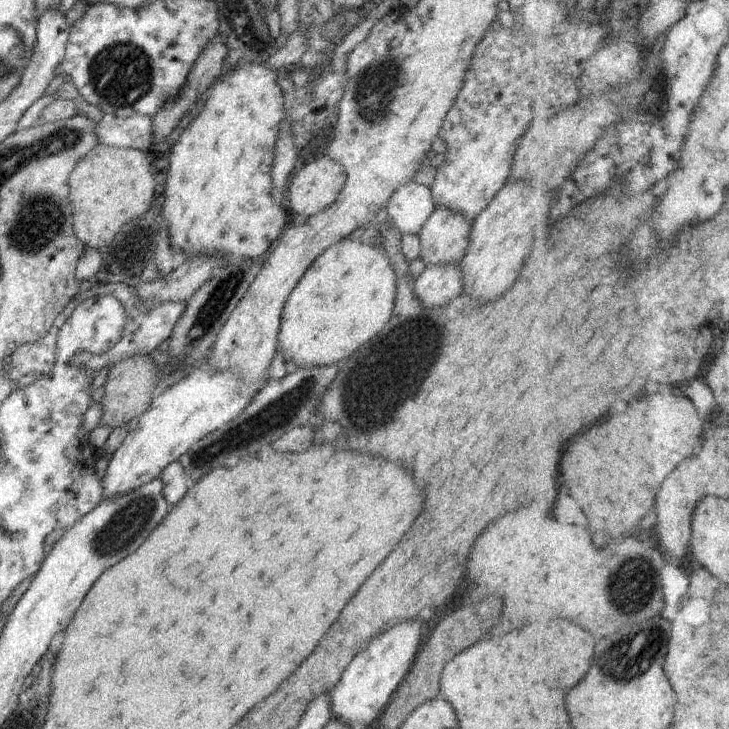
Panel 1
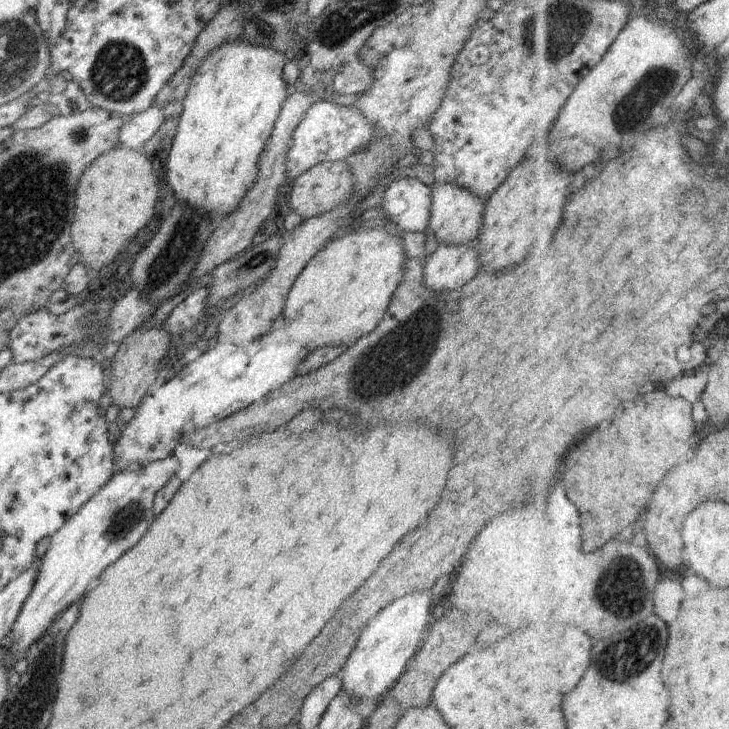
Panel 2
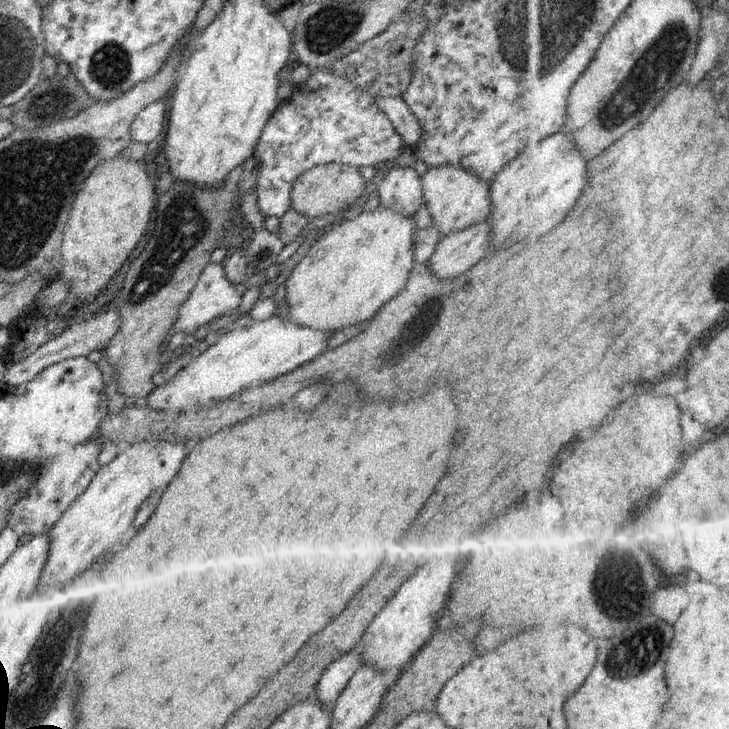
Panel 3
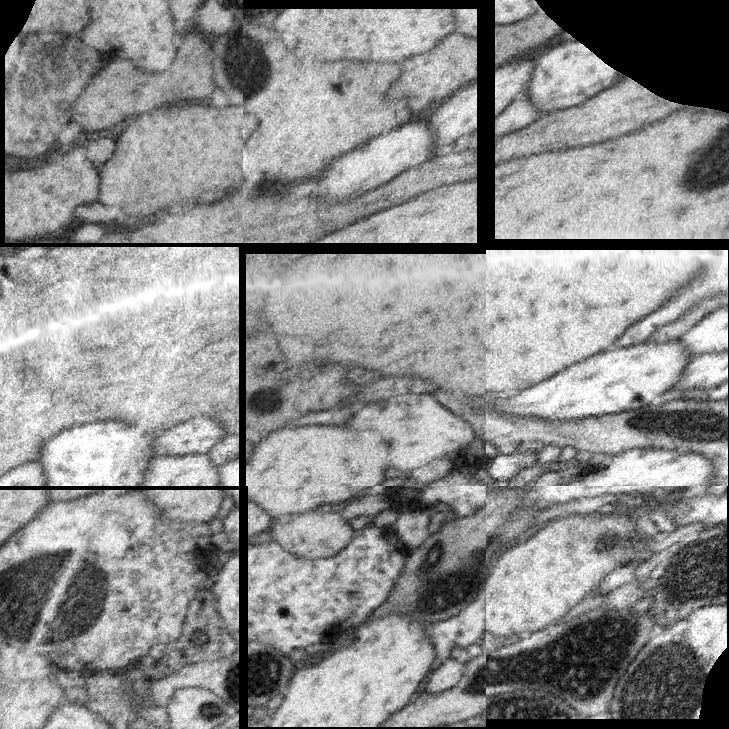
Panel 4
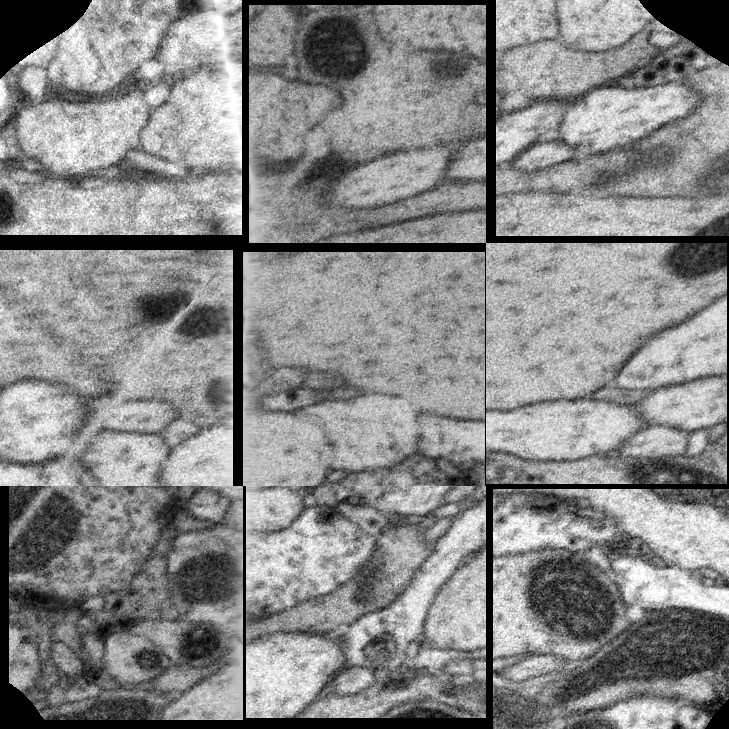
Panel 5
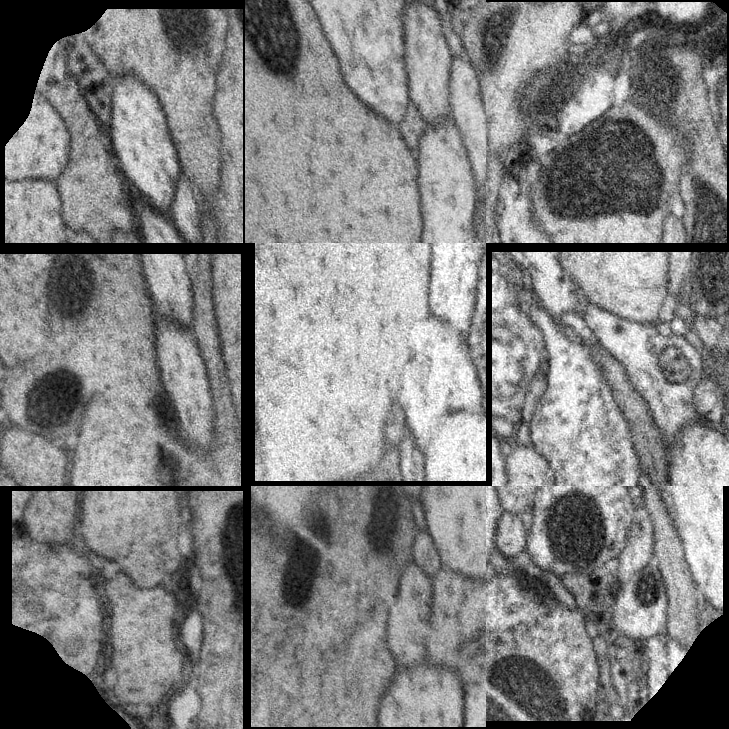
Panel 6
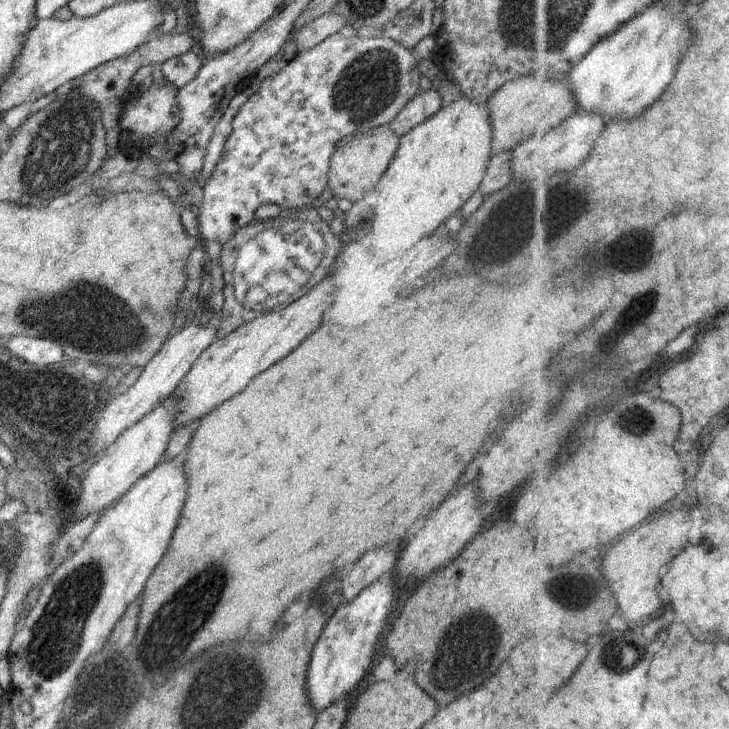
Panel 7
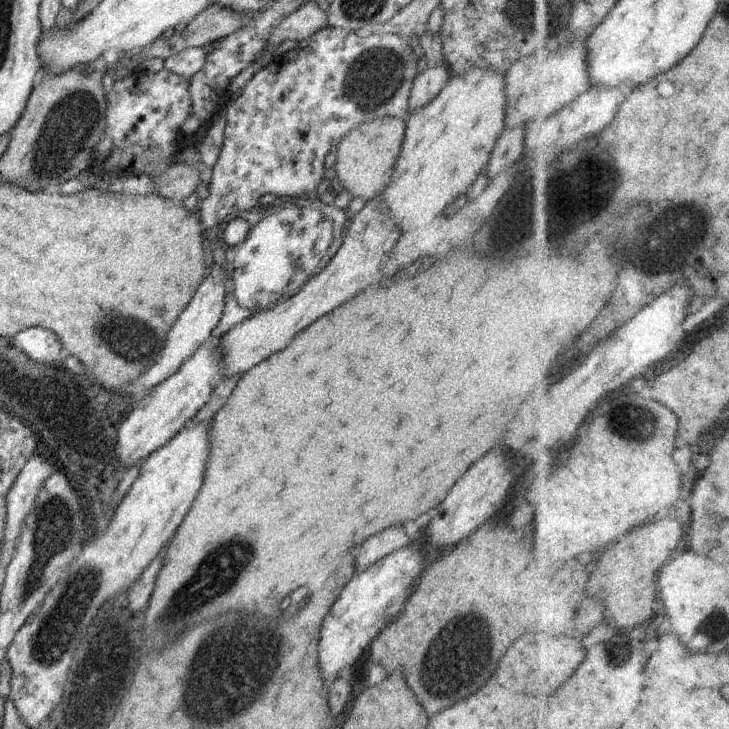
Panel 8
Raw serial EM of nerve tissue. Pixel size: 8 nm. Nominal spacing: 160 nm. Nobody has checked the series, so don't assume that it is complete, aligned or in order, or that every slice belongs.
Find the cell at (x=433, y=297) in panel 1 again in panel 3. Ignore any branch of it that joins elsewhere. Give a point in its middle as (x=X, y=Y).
(x=456, y=253)

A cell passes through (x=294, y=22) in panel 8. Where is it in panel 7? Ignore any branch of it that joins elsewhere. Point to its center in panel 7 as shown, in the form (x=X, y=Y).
(x=317, y=31)

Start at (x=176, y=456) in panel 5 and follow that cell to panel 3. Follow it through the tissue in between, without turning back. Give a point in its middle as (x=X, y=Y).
(x=354, y=269)

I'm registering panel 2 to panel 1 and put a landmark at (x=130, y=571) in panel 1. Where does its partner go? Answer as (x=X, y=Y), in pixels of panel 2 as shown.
(x=130, y=571)

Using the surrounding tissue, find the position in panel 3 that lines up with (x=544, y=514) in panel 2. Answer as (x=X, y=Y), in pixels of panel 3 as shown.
(x=537, y=516)

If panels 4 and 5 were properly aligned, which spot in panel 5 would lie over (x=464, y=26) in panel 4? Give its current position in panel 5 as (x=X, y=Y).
(x=559, y=35)

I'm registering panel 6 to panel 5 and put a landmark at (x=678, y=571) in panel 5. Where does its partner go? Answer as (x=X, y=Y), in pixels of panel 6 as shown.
(x=577, y=61)

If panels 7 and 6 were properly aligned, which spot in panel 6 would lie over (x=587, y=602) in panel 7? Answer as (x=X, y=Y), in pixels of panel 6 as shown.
(x=38, y=397)

